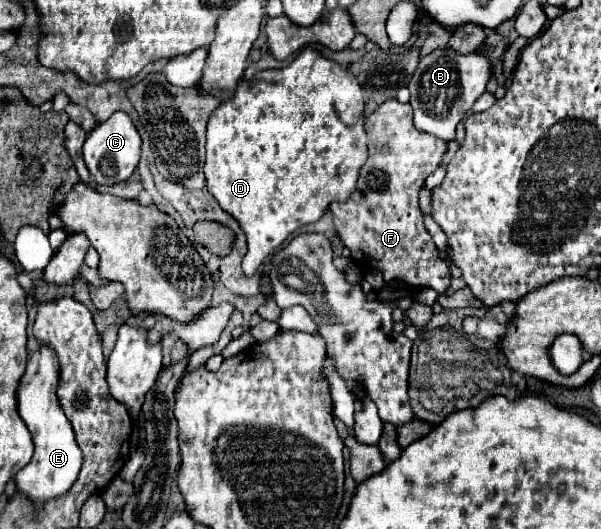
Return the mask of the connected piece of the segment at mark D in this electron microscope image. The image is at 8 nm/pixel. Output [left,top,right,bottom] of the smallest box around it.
[205,48,367,274]

